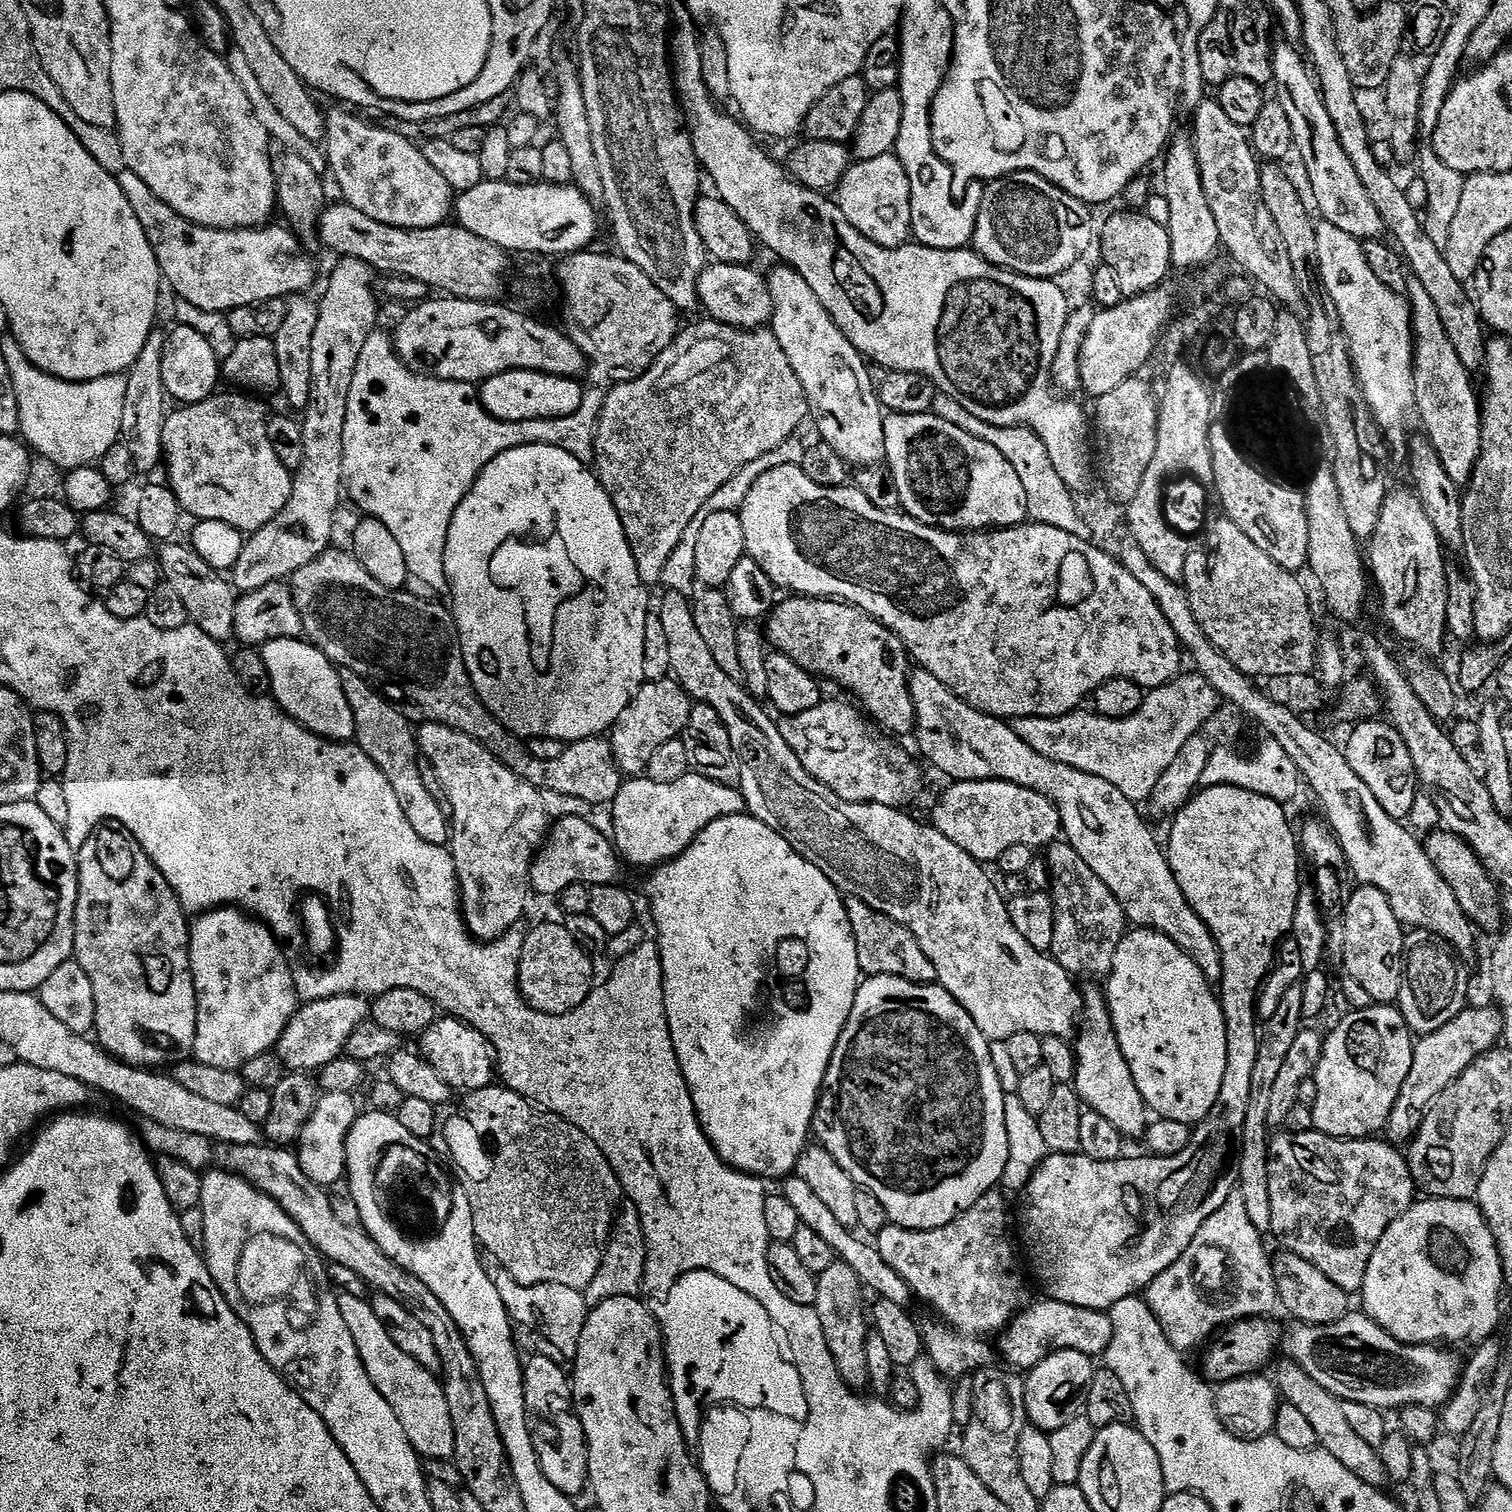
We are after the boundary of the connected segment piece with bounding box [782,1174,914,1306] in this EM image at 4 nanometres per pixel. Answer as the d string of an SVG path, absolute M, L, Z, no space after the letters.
M793 1174L783 1181L784 1188L782 1194L790 1202L790 1206L794 1206L794 1210L798 1213L801 1225L810 1227L815 1234L823 1239L830 1246L837 1261L846 1263L854 1270L860 1283L870 1293L877 1292L875 1295L880 1298L889 1299L890 1302L896 1302L903 1306L913 1303L914 1297L910 1286L904 1279L899 1276L890 1266L886 1266L886 1258L882 1258L882 1254L876 1249L875 1243L859 1240L853 1229L846 1227L842 1222L838 1222L838 1214L834 1214L834 1210L830 1210L830 1206L826 1206L823 1196L814 1194L814 1186L810 1186L810 1182L806 1182L799 1174Z

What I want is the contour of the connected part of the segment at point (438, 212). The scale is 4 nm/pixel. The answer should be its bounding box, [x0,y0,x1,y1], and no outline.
[324,112,454,228]

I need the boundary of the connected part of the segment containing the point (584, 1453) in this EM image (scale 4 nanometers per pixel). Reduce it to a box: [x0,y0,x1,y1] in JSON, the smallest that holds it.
[524,1360,589,1498]

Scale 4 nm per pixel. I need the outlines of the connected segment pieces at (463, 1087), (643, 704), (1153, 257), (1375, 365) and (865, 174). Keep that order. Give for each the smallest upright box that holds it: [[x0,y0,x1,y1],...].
[[418,1015,498,1094],[610,678,693,777],[1098,210,1173,298],[1316,223,1417,449],[834,154,912,248]]

